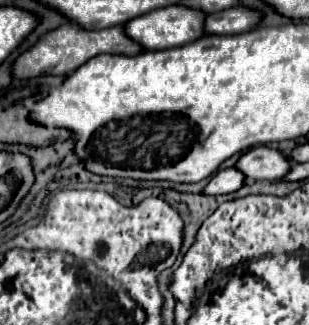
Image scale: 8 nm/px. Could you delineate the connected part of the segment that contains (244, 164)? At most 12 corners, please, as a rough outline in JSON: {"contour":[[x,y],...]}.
{"contour":[[277,148],[249,150],[235,166],[247,178],[275,182],[293,162]]}

